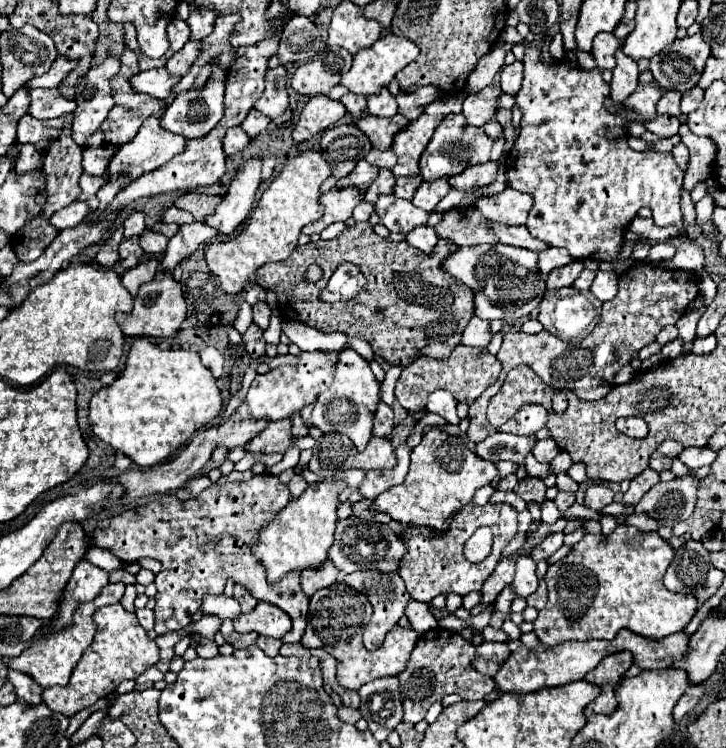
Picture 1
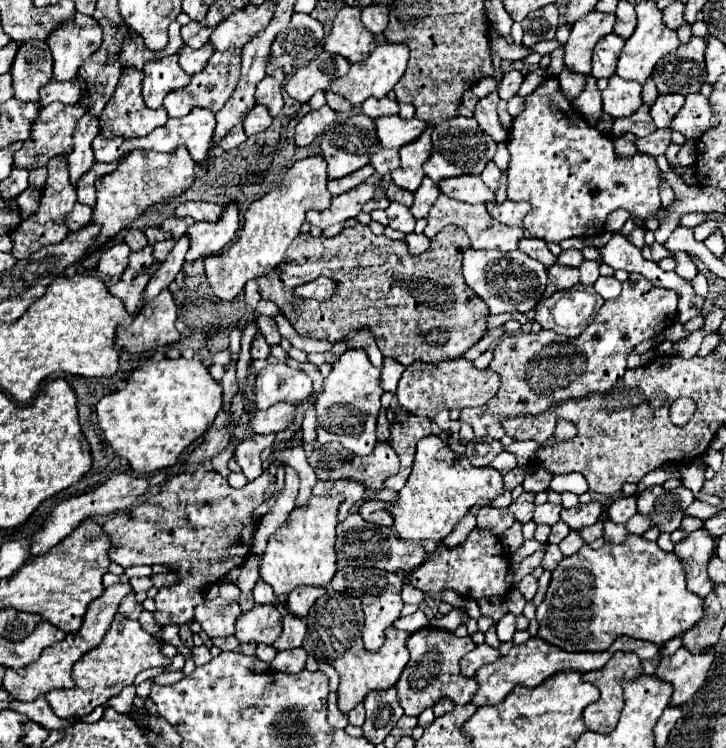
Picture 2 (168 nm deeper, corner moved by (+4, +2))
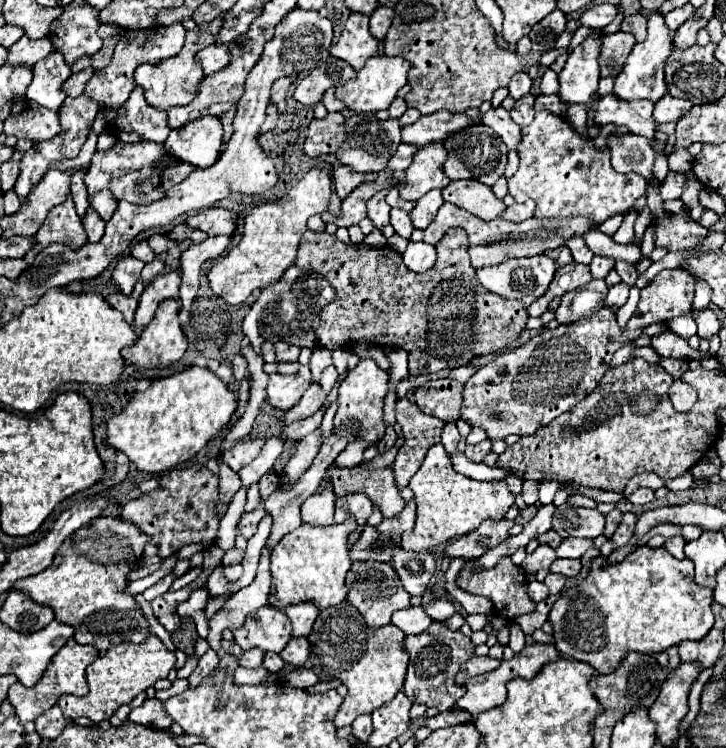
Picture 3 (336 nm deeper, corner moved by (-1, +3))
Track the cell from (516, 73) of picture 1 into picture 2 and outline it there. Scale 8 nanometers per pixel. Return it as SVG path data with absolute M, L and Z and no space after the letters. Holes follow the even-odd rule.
M513 69L513 71L505 73L505 75L503 75L503 81L501 81L501 85L499 85L499 97L505 99L505 101L509 101L513 95L517 95L521 83L523 83L523 75L521 75L519 71Z

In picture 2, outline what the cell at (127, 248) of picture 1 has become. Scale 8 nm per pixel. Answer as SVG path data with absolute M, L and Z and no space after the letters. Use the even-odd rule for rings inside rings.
M145 247L143 251L131 253L131 257L129 257L129 267L131 267L131 269L135 269L137 273L145 273L153 263L155 263L153 247Z

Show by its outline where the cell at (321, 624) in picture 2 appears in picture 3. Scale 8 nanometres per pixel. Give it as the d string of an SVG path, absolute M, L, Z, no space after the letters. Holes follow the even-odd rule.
M346 600L338 606L320 610L308 636L310 656L306 664L326 680L340 678L348 688L348 696L334 718L336 728L352 724L360 714L372 714L372 710L390 702L396 692L402 690L410 660L410 654L404 650L404 636L406 634L394 624L388 624L388 632L372 632L360 612Z

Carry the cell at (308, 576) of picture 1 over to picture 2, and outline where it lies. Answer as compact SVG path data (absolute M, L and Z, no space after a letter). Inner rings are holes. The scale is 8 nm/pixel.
M297 587L295 591L291 591L287 595L287 609L295 615L295 617L307 617L309 609L313 607L313 603L325 593L325 589L319 587Z

